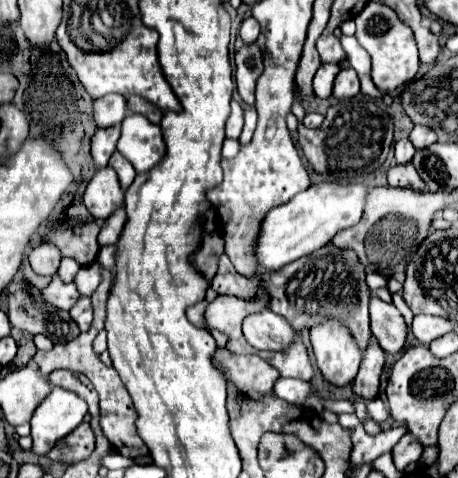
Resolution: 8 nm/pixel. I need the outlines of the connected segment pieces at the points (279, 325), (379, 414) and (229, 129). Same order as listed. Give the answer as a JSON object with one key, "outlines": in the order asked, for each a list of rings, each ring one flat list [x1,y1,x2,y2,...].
{"outlines":[[[262,310,258,314,250,314,244,320,242,330,244,330,246,340,258,350,280,352,280,350,290,348,298,340,296,330,282,316,274,314,272,310]],[[380,398,370,400,370,402,366,402,366,404,368,404,368,414,370,414,378,424,382,424,382,422,388,420,388,410,386,410,386,406,384,406,384,402,382,402]],[[234,99,230,103,231,110,225,125,226,138,240,138,244,125,244,112,240,103]]]}

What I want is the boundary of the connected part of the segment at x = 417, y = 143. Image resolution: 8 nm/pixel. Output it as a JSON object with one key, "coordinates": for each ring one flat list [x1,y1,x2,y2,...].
{"coordinates":[[418,124,418,126,414,126,414,130,410,132,410,140,412,140,412,144,414,144,414,148,416,150,422,150,422,148,428,148,430,144,434,144,436,142,436,132,432,132,432,128,428,128,428,126,422,126,422,124]]}

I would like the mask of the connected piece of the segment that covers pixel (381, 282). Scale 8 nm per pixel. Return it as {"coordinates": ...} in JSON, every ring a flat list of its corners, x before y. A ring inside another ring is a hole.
{"coordinates":[[372,272,372,274,366,276,366,284,368,284,368,288,370,288,370,296,376,296,376,292,378,292,380,288,386,288,386,286,388,286,388,280,386,280,384,276]]}

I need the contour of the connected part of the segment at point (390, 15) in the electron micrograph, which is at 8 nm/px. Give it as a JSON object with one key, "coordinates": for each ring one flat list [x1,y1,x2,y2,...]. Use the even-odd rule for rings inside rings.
{"coordinates":[[368,2,364,10,354,18,354,22,356,22,354,36,360,42,360,46,372,56,372,80,380,90,384,92,396,90,408,84,410,80,414,80,420,66,418,48,416,48,412,30,396,16,392,8,380,2]]}

